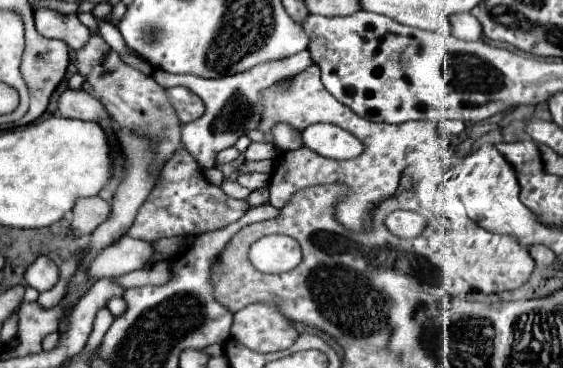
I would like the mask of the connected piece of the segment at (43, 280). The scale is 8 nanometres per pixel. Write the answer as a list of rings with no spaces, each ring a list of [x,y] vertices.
[[[38,257],[38,259],[34,261],[34,265],[30,265],[30,269],[26,269],[24,281],[26,281],[30,287],[38,289],[40,293],[42,293],[42,291],[48,291],[48,289],[52,289],[52,287],[56,285],[56,281],[58,281],[58,267],[56,267],[56,263],[50,261],[48,257]]]

